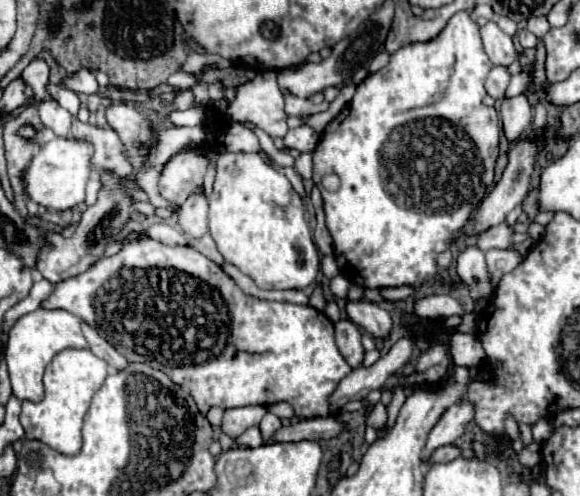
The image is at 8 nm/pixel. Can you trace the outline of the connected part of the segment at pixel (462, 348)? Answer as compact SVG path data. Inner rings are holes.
M454 333L450 337L450 355L454 365L482 365L486 351L476 335Z

